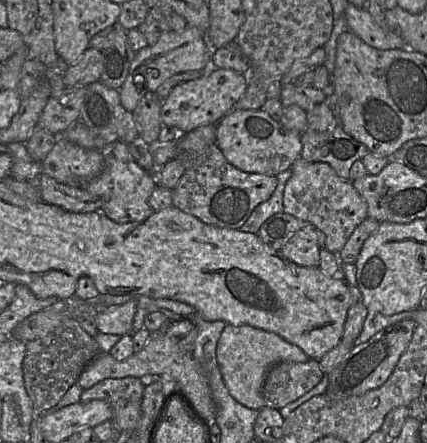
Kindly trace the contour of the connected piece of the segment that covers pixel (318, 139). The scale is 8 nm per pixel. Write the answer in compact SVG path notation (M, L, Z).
M327 92L323 102L307 111L306 117L307 129L301 135L300 157L309 162L325 162L335 170L340 178L349 180L353 163L362 160L365 155L370 153L370 150L343 130L337 112L336 96Z

